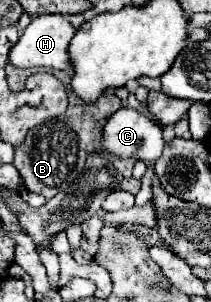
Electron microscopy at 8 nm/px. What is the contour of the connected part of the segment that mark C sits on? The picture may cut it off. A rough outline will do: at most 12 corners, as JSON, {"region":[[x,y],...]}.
{"region":[[122,107],[102,145],[152,165],[164,149],[156,121]]}

